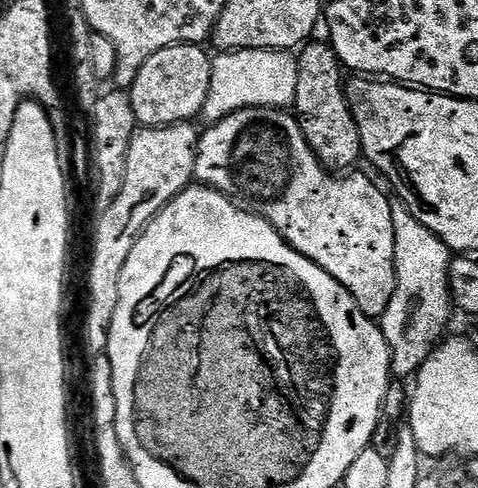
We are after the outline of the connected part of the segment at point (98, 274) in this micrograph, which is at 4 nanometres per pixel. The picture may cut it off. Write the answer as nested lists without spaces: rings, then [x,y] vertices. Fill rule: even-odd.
[[[188,121],[174,126],[151,126],[134,134],[131,140],[121,195],[100,215],[97,235],[93,238],[93,263],[89,266],[89,346],[93,352],[104,351],[109,345],[105,318],[119,304],[119,280],[131,248],[135,248],[150,220],[194,181],[199,130],[193,125]]]

